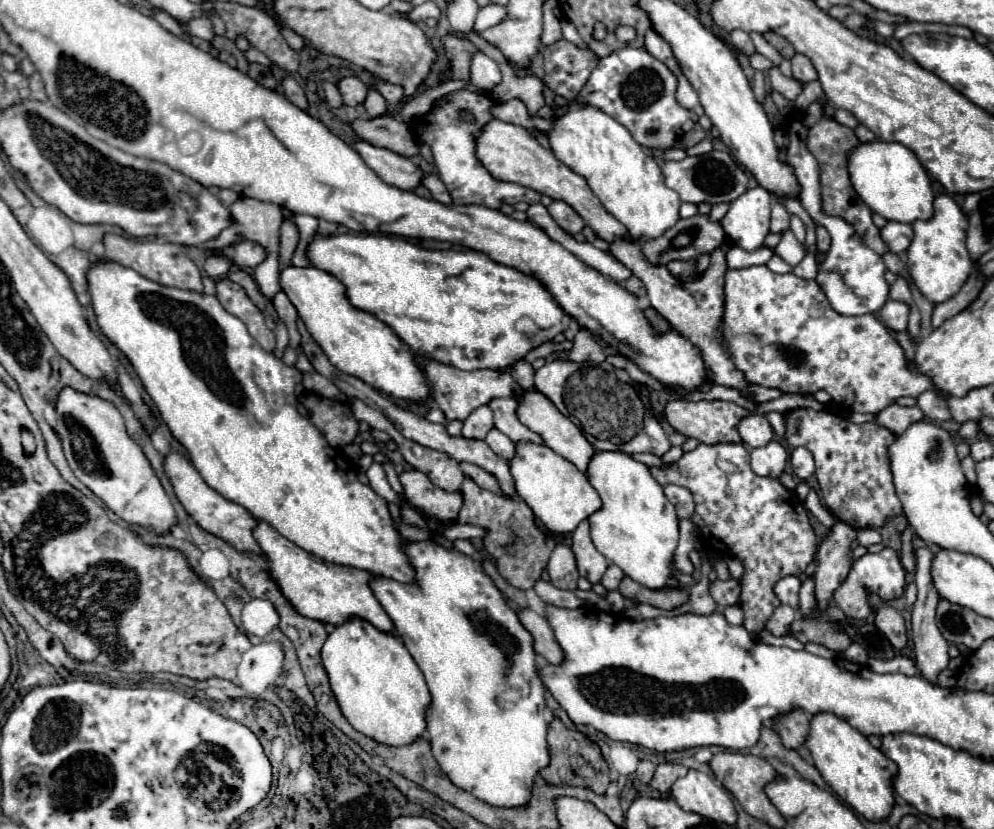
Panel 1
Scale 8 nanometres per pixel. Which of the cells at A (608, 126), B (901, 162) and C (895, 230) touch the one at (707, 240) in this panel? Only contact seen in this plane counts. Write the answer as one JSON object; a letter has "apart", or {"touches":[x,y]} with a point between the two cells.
{"A":{"touches":[662,234]},"B":"apart","C":"apart"}

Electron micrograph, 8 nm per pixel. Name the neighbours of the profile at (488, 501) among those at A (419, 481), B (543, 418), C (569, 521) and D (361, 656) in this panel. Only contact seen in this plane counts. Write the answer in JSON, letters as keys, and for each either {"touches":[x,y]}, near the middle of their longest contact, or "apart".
{"A":{"touches":[461,506]},"B":"apart","C":{"touches":[527,505]},"D":"apart"}

